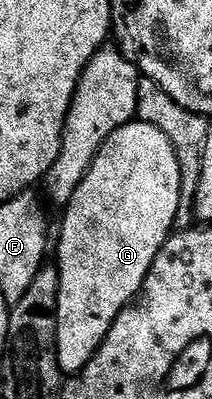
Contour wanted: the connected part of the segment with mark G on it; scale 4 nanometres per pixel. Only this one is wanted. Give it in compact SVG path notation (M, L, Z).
M127 122L103 142L91 170L87 170L83 182L79 182L79 190L75 190L71 202L64 205L61 237L55 240L55 263L61 283L57 364L62 373L76 374L87 366L107 338L115 318L143 286L147 270L151 270L151 262L155 262L155 254L159 254L174 233L180 193L179 158L175 158L175 146L171 146L163 130L150 124Z

